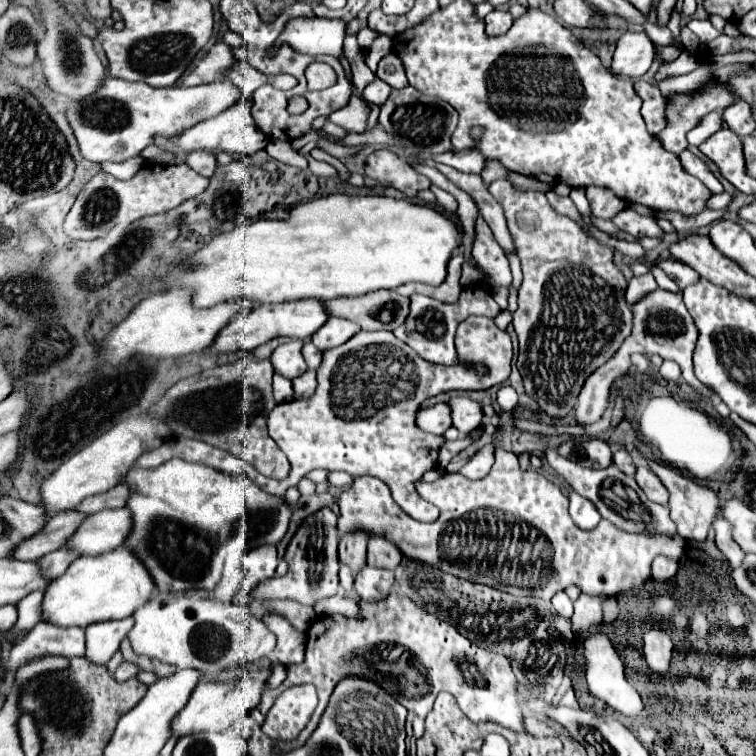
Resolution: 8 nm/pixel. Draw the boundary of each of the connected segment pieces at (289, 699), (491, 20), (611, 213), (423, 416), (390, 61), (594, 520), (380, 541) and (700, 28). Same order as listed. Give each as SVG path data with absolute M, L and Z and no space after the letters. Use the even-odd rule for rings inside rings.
M314 685L286 689L270 707L262 731L274 739L296 739L316 709L318 695Z
M494 9L486 15L486 33L488 35L502 35L512 27L512 15L504 13L504 9Z
M586 187L586 197L590 201L592 213L602 219L614 219L626 207L626 201L618 199L612 191L602 187Z
M436 403L430 407L420 407L416 413L416 425L422 431L434 433L434 435L444 435L444 431L452 425L450 421L450 409L446 403Z
M390 51L388 55L384 55L378 63L378 71L376 75L386 81L388 85L392 85L394 89L402 89L408 85L406 81L406 71L402 69L402 61L398 61L398 55L394 51Z
M574 491L570 493L570 515L580 529L594 529L598 525L598 521L602 519L600 513L596 511L596 507Z
M372 537L368 541L368 565L382 569L396 569L402 561L402 551L386 537Z
M691 19L688 22L687 27L695 33L702 44L709 43L721 35L721 33L712 26L709 20L701 21Z

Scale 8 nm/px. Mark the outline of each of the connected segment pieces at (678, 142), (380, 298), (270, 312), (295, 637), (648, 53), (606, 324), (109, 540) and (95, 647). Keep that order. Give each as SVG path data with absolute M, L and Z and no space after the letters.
M718 79L708 81L708 83L706 83L698 93L694 93L694 95L686 95L686 93L672 93L672 95L668 95L668 97L666 97L666 121L668 121L668 123L666 123L666 127L658 133L660 143L664 145L664 149L680 155L680 153L688 147L686 133L688 133L690 129L694 129L694 127L702 121L702 117L704 117L706 113L724 111L724 109L730 107L734 101L736 101L734 93L726 87L726 83L722 83L722 81L718 81Z
M392 289L372 291L360 297L338 297L324 301L324 309L332 317L346 317L360 325L362 331L394 331L408 315L408 297Z
M302 299L302 301L290 301L290 303L278 303L278 305L256 305L252 311L234 315L230 323L224 329L220 329L220 333L208 347L208 353L220 355L220 353L236 353L240 349L256 349L258 345L276 337L308 339L326 323L326 319L328 315L322 309L320 299Z
M266 613L262 623L266 623L266 627L276 635L274 657L280 663L302 663L306 635L300 633L286 617L276 613Z
M624 33L612 59L612 73L630 79L640 79L654 61L654 43L646 33Z
M504 179L490 183L490 193L504 207L510 235L514 237L516 253L522 261L524 281L518 289L518 309L514 311L514 331L520 341L518 371L524 379L524 389L552 417L568 415L586 377L604 365L632 331L632 311L624 299L626 281L614 267L614 251L594 243L572 219L558 215L546 201L544 193L522 193Z
M106 509L88 515L74 535L66 541L66 549L74 549L80 557L98 557L120 547L130 533L130 511Z
M114 619L98 621L86 627L86 653L84 657L94 665L106 665L108 659L118 651L120 641L132 629L134 619Z

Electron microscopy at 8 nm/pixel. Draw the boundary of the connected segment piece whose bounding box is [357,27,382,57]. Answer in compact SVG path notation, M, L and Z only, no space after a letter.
M369 27L363 28L357 33L359 46L364 54L364 57L366 57L369 53L369 48L375 38L377 36L380 37L380 35L382 35L382 33L378 33L378 31L374 31L374 29Z

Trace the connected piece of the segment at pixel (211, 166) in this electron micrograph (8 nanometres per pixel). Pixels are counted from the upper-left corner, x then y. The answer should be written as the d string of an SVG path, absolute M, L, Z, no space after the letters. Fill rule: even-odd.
M192 151L186 155L186 165L190 165L194 171L198 171L204 177L212 177L216 169L216 159L214 153L210 151Z

